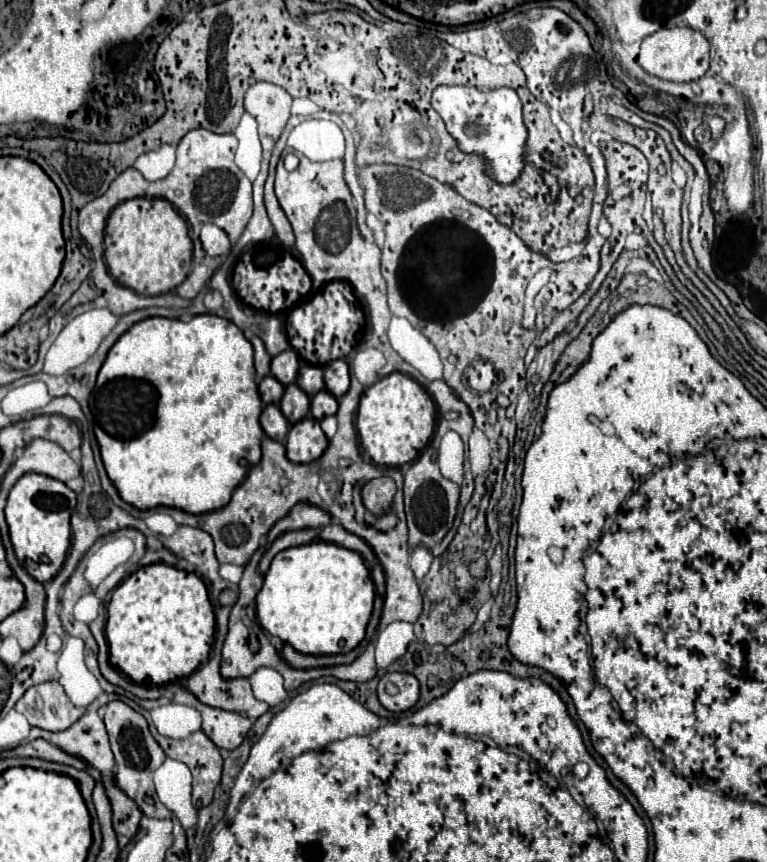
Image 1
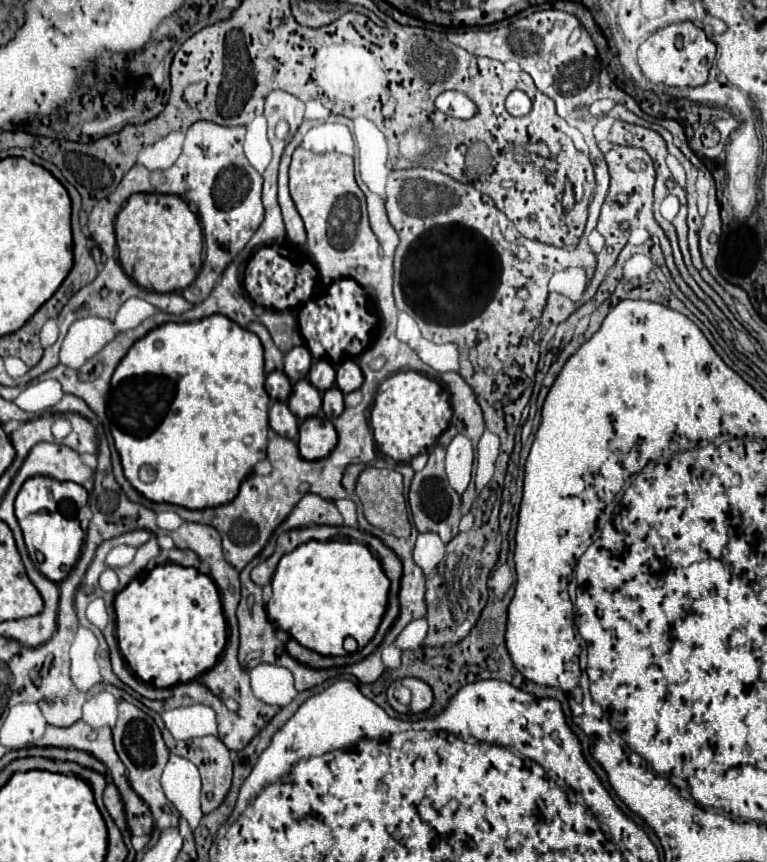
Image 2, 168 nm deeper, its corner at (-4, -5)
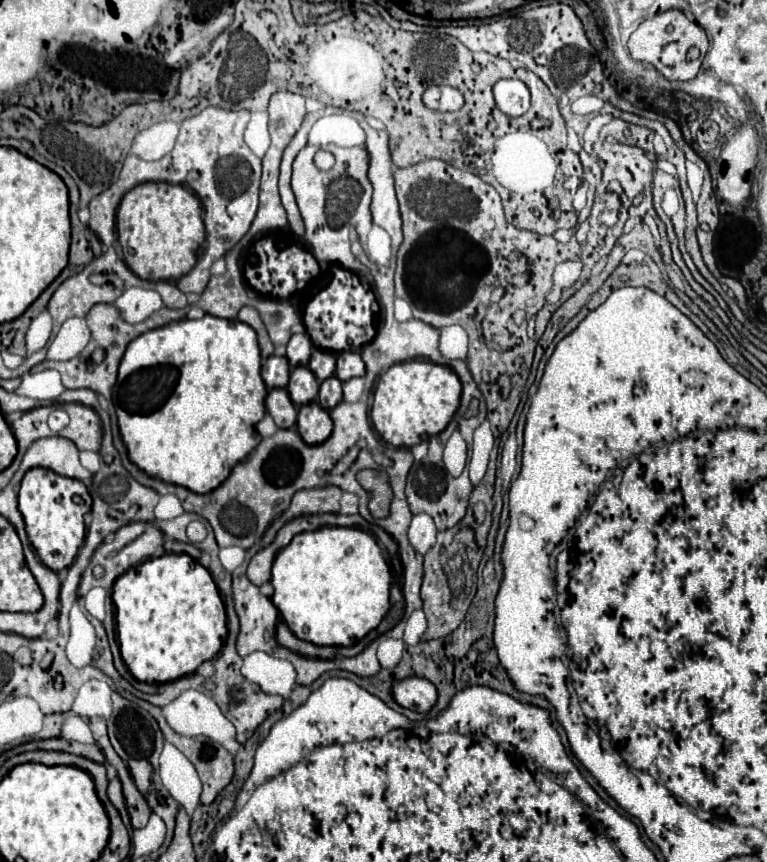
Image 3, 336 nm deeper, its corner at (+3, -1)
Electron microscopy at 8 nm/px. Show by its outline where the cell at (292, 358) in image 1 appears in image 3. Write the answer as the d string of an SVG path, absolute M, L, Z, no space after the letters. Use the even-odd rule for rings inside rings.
M294 334L290 338L290 342L288 342L286 358L288 358L292 368L296 368L296 366L308 366L310 352L312 352L312 342L308 340L308 336L306 334Z

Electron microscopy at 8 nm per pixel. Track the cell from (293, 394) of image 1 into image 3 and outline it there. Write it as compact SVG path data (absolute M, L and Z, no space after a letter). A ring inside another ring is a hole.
M294 368L288 382L288 394L294 404L304 406L316 400L318 380L310 368Z

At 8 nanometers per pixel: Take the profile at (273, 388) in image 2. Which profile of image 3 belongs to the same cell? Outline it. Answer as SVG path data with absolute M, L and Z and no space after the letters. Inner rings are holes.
M272 354L262 366L262 378L268 388L286 388L288 376L290 376L290 368L288 368L288 360L284 360L284 356Z

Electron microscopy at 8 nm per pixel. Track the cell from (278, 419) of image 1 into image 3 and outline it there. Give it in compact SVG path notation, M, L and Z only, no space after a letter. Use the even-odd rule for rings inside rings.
M272 388L266 398L268 414L280 428L294 428L296 426L296 404L292 404L286 388Z

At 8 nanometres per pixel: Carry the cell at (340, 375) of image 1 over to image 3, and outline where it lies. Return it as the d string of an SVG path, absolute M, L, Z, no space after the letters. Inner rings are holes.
M342 352L338 354L338 364L336 364L336 376L346 382L354 376L364 376L364 362L358 352Z

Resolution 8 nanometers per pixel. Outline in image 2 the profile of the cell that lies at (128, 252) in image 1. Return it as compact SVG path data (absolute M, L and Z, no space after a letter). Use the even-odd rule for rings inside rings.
M133 194L117 214L115 236L121 268L149 292L181 292L201 270L203 232L197 216L179 196Z

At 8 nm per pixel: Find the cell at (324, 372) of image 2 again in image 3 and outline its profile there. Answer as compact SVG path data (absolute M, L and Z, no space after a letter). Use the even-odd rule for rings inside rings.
M314 348L312 360L308 366L318 380L326 380L336 372L336 358L330 352L324 352L322 348Z

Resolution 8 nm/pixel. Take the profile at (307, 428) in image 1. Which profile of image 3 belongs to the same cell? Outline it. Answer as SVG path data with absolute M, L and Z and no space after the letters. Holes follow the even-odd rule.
M312 402L300 408L296 428L306 444L320 444L332 434L332 420L318 402Z

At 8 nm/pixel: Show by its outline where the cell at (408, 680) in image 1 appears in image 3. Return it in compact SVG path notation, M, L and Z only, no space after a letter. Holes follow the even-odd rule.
M406 678L394 684L394 698L400 706L414 712L428 712L436 700L436 686L424 678Z

